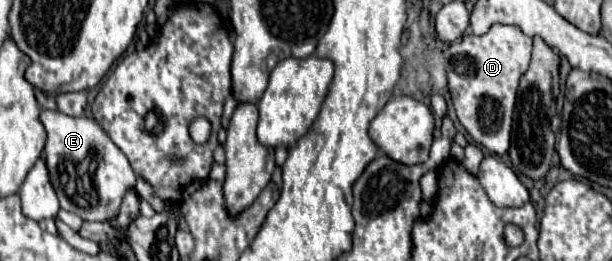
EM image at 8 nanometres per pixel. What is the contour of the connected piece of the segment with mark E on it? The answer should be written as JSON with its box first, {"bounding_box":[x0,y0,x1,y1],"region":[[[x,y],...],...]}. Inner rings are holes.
{"bounding_box":[40,111,136,221],"region":[[[42,111],[40,121],[46,127],[46,165],[50,181],[60,199],[60,207],[80,215],[84,221],[110,221],[120,213],[122,199],[136,185],[136,175],[126,155],[88,117],[68,117],[60,111]]]}

